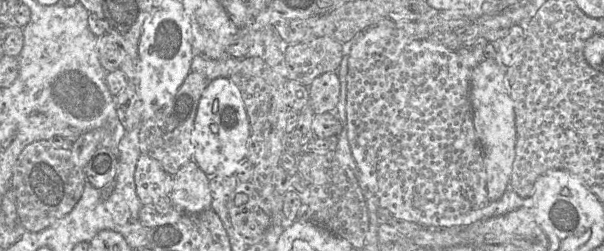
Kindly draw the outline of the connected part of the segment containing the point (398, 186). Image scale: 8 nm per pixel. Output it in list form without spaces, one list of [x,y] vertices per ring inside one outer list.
[[[382,21],[380,24],[368,29],[362,34],[358,35],[352,42],[352,49],[349,53],[348,59],[348,73],[347,73],[347,101],[346,101],[346,117],[347,117],[347,130],[348,130],[348,141],[351,148],[352,156],[357,164],[358,170],[361,174],[361,190],[370,191],[376,197],[376,205],[379,208],[387,209],[393,217],[403,219],[409,222],[416,223],[423,228],[448,228],[461,225],[469,225],[476,221],[483,219],[483,209],[489,203],[486,190],[486,171],[484,167],[484,156],[478,137],[476,135],[473,117],[471,110],[471,98],[470,98],[470,85],[471,76],[473,69],[479,64],[478,56],[474,56],[474,52],[457,52],[451,50],[443,45],[429,41],[429,29],[426,22],[393,22],[393,21]]]

